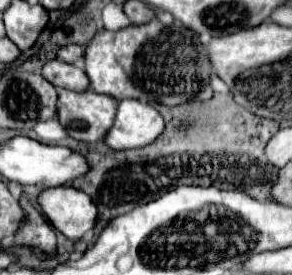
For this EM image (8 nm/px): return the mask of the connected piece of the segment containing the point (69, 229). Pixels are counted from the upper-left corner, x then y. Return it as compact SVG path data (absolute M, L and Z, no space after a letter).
M69 185L43 189L37 197L37 205L51 225L73 241L79 241L85 231L93 229L97 219L97 207L91 199Z

